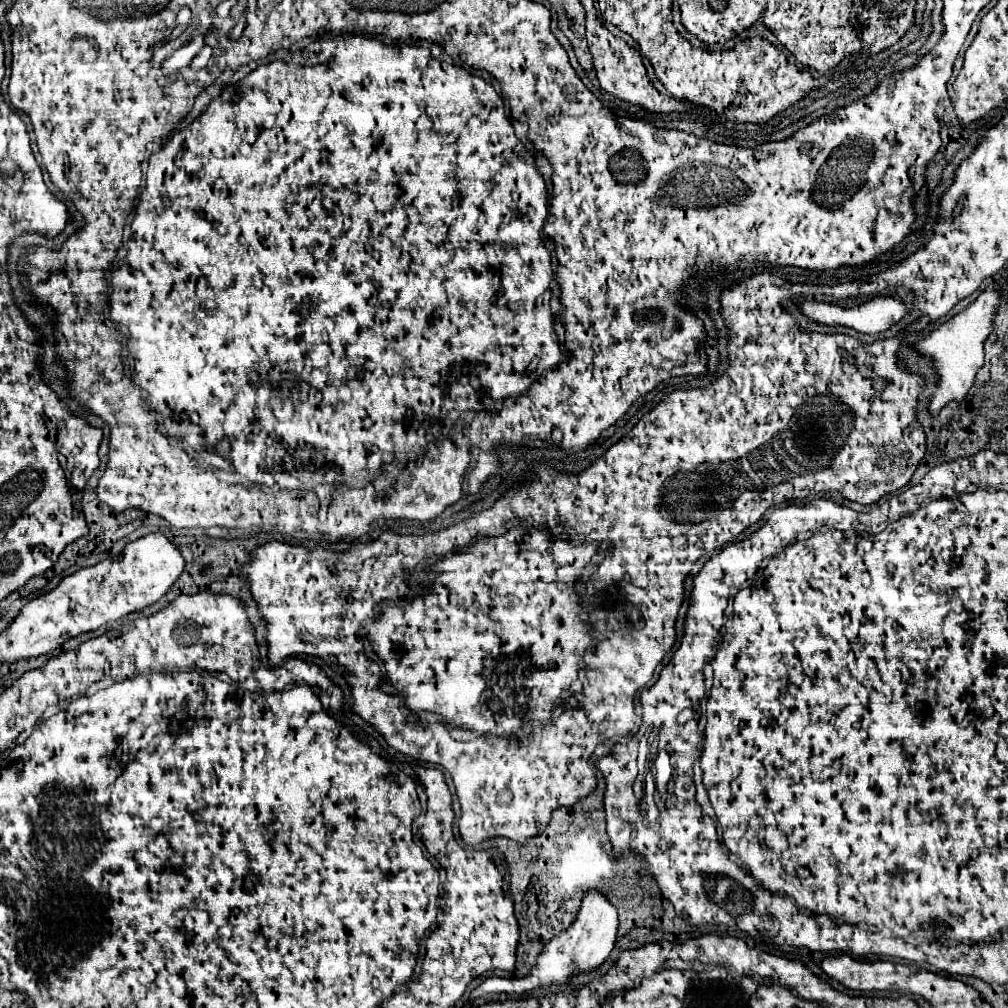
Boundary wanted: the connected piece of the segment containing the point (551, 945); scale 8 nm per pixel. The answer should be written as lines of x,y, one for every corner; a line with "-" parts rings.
589,891
583,897
581,909
573,925
561,933
559,937
553,937
549,943
545,943
545,951
539,955
533,971
523,979
501,979
501,977
489,977
487,983
475,989
475,997
487,995
487,993
531,993
545,985
567,985
573,981
581,971
593,971
599,969
609,953
613,951
617,937
617,909
597,891

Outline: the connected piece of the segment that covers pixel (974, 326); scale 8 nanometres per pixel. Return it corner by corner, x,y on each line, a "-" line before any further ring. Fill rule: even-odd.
991,285
965,311
961,311
947,323
936,326
928,336
915,343
917,351
935,359
935,367
941,377
939,389
931,395
931,413
939,413
939,409
943,409
949,401
961,401
967,395
977,371
983,365
983,343
987,335
993,331
991,321
997,311
997,305
999,305
999,293
995,285

